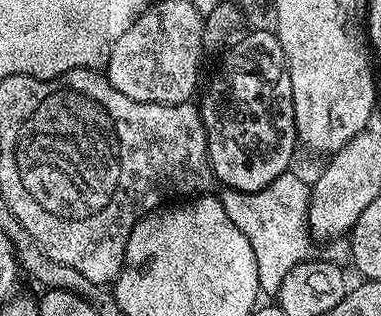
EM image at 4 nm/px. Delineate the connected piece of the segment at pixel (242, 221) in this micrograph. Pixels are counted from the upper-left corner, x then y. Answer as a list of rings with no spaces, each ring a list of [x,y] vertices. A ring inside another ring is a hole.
[[[287,170],[283,176],[276,178],[264,190],[255,192],[221,193],[220,199],[228,218],[239,228],[240,234],[248,238],[252,246],[252,254],[256,254],[256,274],[258,286],[263,293],[276,294],[280,290],[280,282],[292,266],[307,259],[306,252],[312,245],[310,227],[308,226],[308,206],[310,205],[310,184],[302,181],[294,173]]]

